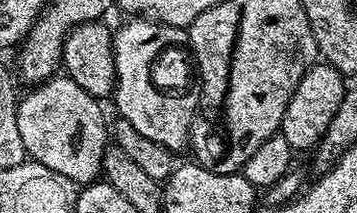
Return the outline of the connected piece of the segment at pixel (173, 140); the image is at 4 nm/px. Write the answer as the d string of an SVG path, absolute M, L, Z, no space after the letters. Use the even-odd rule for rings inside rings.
M144 23L148 25L124 25L114 33L112 46L114 47L114 59L116 60L116 92L114 102L119 116L128 121L146 139L154 139L154 143L162 143L162 147L173 151L180 151L180 148L189 144L192 135L192 126L198 110L192 106L192 97L188 101L171 101L169 97L160 97L160 93L152 93L152 85L148 85L148 56L153 45L163 41L176 41L186 36L183 28L174 25L162 25L159 23Z

